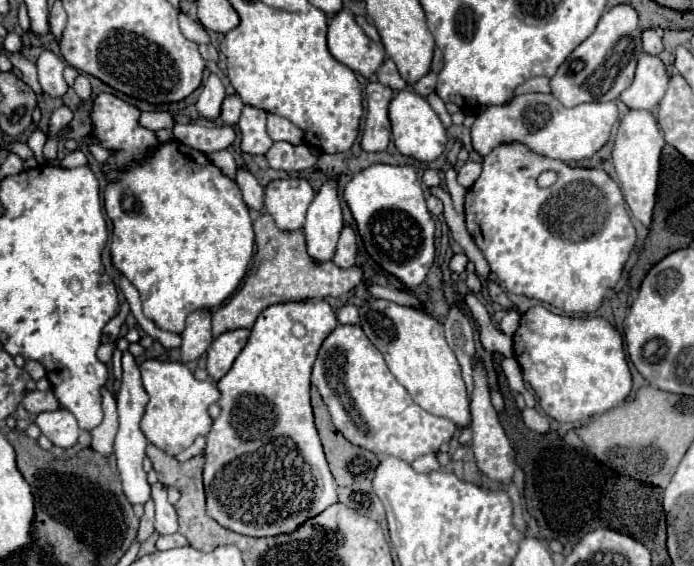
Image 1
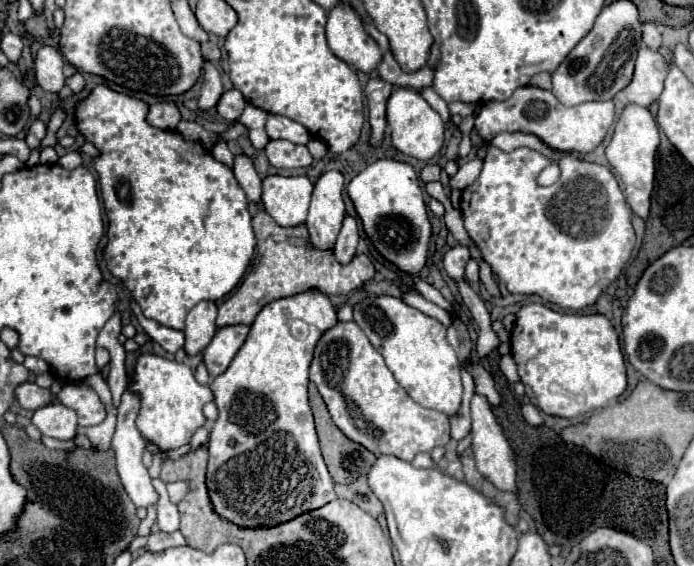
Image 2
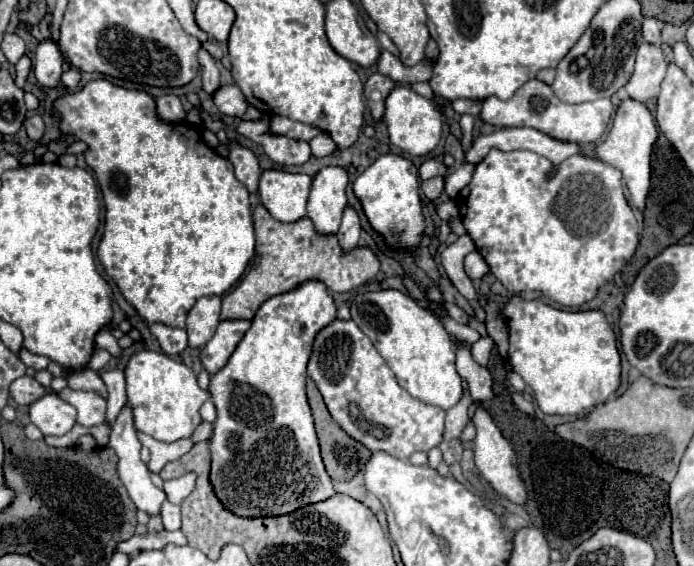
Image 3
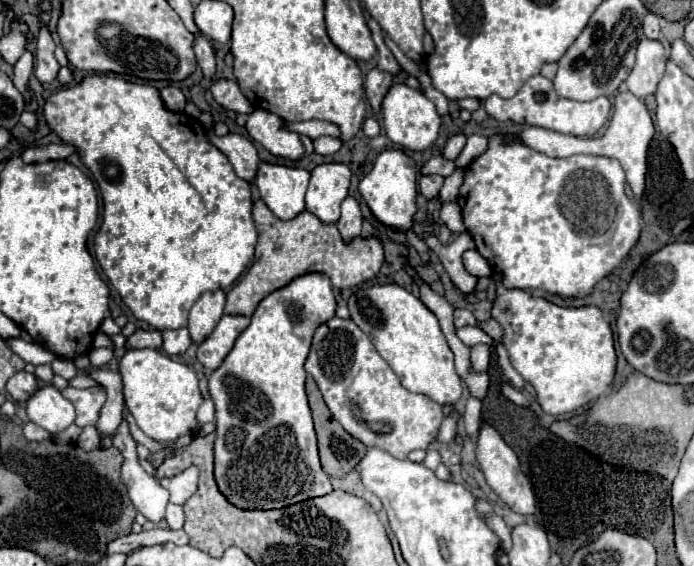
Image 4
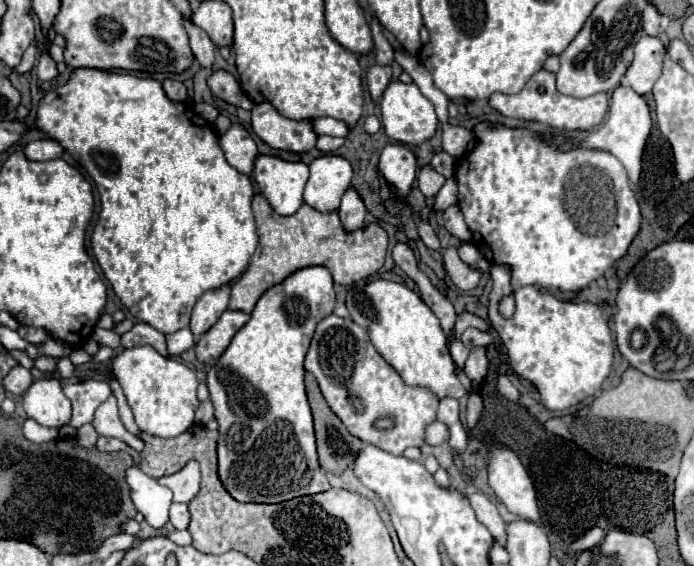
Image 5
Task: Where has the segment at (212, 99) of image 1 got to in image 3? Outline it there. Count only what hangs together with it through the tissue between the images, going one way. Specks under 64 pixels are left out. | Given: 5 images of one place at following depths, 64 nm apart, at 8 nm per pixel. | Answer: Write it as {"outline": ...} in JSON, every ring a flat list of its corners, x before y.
{"outline":[[202,46,200,52,198,52,198,60,200,60,200,68,202,68,202,82,204,82,204,90,208,94,212,94,218,86,220,86,220,80,218,80,218,68,216,68,216,62,214,58,210,56,210,52]]}

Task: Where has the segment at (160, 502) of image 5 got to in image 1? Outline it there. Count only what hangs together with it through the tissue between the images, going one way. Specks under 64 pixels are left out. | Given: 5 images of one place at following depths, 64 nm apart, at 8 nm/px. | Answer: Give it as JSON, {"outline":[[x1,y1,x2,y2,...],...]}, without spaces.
{"outline":[[120,338,118,340,118,348,124,352,122,356,122,388,116,396,118,402,118,418,120,418,120,428,116,434,116,442,114,442,114,454,116,454,116,462,118,462,118,472,122,478,122,486,124,486,124,494,132,504,146,504,152,498,150,492,150,484,148,484,148,474,142,468,142,460,146,456,144,448,146,448,146,436,140,430,140,416,144,414,144,404,148,402,148,394,142,388,142,380,140,380,140,370,134,362,134,356,128,352,128,340]]}

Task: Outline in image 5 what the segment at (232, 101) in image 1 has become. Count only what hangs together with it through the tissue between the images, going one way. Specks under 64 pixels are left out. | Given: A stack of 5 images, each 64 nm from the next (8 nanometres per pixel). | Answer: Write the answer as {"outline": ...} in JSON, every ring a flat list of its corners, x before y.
{"outline":[[228,70,212,72,208,78,208,88,214,92,214,96,218,96,234,106,242,106,246,110,252,108,252,102,240,94,240,84]]}

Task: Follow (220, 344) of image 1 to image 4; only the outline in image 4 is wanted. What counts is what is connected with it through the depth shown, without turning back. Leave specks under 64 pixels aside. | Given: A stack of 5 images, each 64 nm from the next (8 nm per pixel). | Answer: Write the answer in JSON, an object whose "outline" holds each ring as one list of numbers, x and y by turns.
{"outline":[[224,314,218,322,218,326,214,328,214,332,198,344,198,362,208,368,208,370,216,370,224,356,230,352,234,340,238,338,238,334,250,324,248,316,232,316,232,314]]}

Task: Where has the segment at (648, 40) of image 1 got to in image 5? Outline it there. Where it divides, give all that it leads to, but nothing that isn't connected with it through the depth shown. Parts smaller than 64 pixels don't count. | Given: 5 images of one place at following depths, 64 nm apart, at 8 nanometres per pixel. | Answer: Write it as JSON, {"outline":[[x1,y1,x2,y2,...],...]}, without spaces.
{"outline":[[648,4,642,14,642,26,644,26,644,32,650,36,656,36,660,32,660,12,652,4]]}

